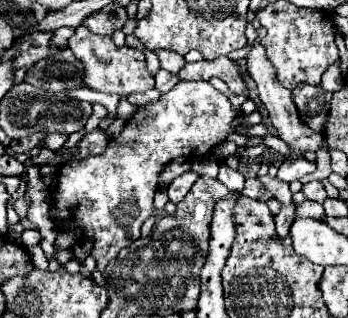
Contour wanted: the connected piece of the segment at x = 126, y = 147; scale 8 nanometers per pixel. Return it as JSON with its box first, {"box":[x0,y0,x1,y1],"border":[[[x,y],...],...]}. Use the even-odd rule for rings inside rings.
{"box":[49,80,233,272],"border":[[[181,80],[171,92],[161,94],[161,98],[153,104],[139,106],[135,114],[127,120],[116,138],[111,138],[105,154],[89,156],[85,160],[71,160],[58,169],[56,190],[51,199],[49,214],[67,228],[75,230],[77,236],[87,236],[95,240],[93,256],[97,260],[97,268],[103,272],[105,266],[119,254],[121,248],[131,246],[137,238],[141,238],[141,226],[153,212],[153,196],[158,190],[161,170],[169,160],[179,156],[205,156],[209,150],[227,140],[231,134],[233,106],[225,94],[215,90],[209,82],[187,82]]]}

